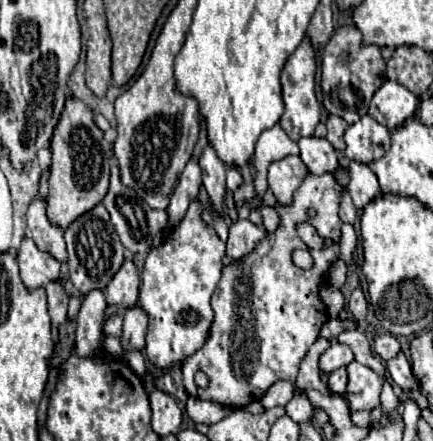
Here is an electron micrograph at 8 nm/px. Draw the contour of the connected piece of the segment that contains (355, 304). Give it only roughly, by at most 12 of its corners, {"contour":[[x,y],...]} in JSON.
{"contour":[[360,288],[348,302],[348,312],[362,322],[368,314],[368,302]]}

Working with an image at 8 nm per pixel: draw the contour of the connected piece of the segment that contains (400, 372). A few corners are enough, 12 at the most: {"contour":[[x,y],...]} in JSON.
{"contour":[[404,352],[386,362],[390,378],[398,388],[412,390],[416,380]]}

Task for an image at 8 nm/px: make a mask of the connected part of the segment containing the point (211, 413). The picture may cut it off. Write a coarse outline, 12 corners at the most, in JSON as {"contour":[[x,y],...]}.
{"contour":[[190,396],[186,412],[194,422],[216,424],[232,410]]}

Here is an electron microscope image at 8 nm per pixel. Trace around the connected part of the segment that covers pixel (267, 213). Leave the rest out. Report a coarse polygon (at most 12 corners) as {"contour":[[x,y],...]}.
{"contour":[[262,204],[260,212],[264,228],[274,232],[278,228],[278,214],[272,206]]}

